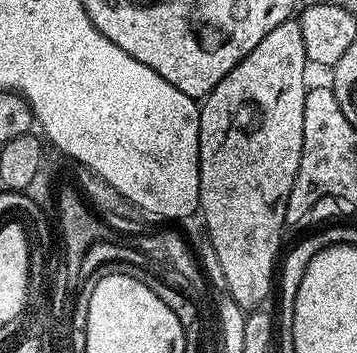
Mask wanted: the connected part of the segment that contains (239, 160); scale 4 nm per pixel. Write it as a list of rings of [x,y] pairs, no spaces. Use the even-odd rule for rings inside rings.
[[[290,19],[273,28],[261,43],[257,43],[257,47],[253,47],[253,51],[249,51],[249,55],[242,57],[225,79],[217,83],[214,91],[206,94],[199,110],[198,212],[224,272],[226,292],[239,307],[246,306],[246,301],[254,297],[259,300],[256,302],[266,302],[263,300],[273,293],[273,278],[281,257],[279,244],[283,241],[283,229],[288,228],[285,207],[289,203],[289,191],[293,191],[293,183],[297,179],[303,150],[305,99],[309,88],[303,72],[307,68],[309,62],[301,27],[298,20]],[[219,233],[228,233],[231,238],[219,241]]]

